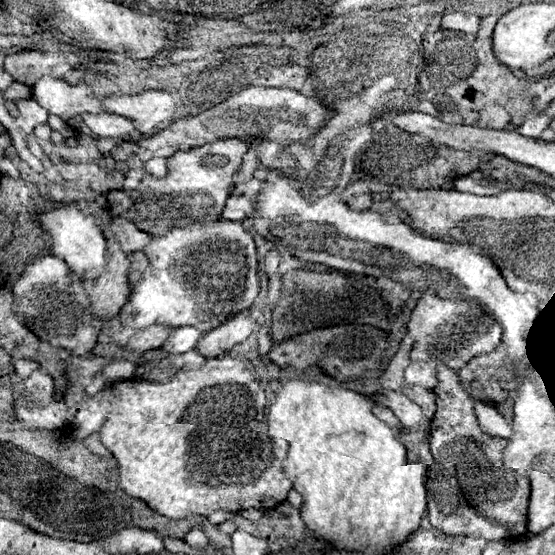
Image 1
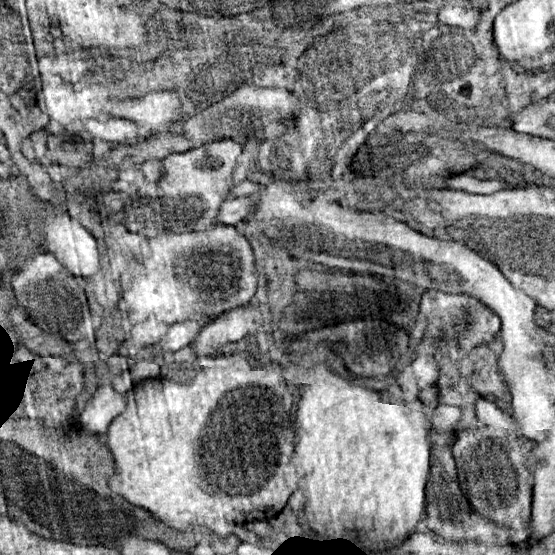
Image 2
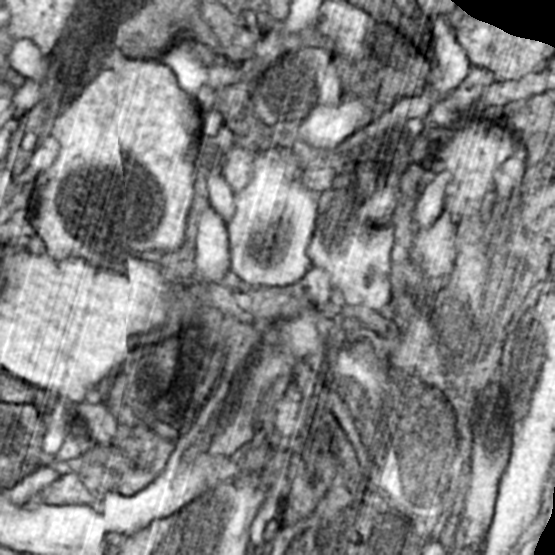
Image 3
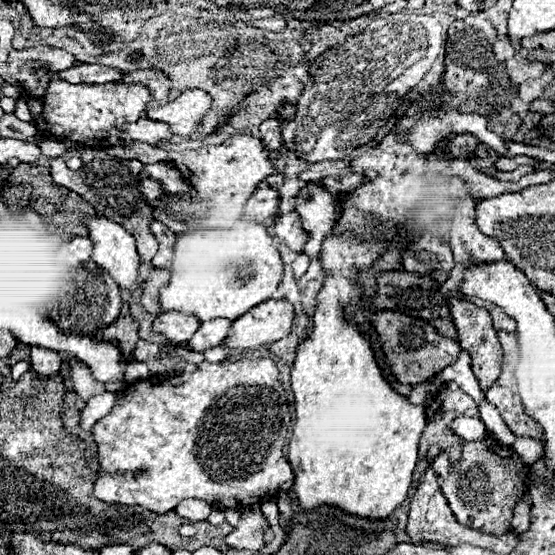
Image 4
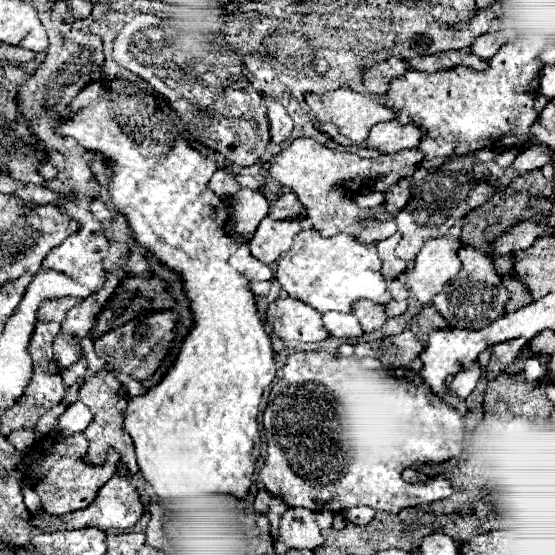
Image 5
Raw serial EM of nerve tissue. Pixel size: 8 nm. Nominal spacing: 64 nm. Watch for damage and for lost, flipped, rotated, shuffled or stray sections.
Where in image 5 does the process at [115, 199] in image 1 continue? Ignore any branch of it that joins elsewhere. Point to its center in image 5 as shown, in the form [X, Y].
[396, 198]

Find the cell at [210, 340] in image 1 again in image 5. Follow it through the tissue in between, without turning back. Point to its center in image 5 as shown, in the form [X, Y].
[289, 320]

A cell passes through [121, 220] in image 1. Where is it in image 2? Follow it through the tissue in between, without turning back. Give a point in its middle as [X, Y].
[129, 243]

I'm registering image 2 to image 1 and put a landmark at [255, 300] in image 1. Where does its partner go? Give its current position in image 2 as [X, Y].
[251, 300]

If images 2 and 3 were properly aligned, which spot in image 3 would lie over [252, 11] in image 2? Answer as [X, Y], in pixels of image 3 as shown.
[501, 364]

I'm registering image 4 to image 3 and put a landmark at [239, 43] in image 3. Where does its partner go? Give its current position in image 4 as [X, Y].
[46, 371]

